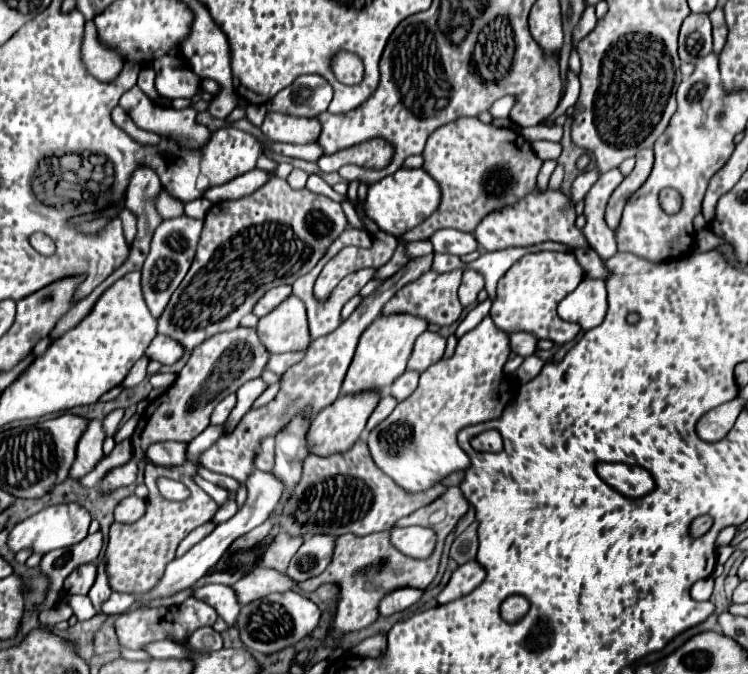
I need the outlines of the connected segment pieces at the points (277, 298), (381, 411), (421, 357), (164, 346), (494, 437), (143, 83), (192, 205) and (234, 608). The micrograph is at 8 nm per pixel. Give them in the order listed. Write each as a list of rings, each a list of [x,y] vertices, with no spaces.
[[[278,286],[278,288],[270,290],[266,296],[262,296],[262,300],[258,302],[258,306],[254,306],[254,314],[256,316],[266,316],[276,306],[280,306],[290,294],[292,294],[292,286]]]
[[[384,394],[382,398],[380,398],[380,402],[378,402],[378,406],[374,408],[374,412],[370,414],[370,418],[368,418],[368,430],[372,430],[380,420],[384,420],[392,410],[394,410],[394,406],[396,406],[398,402],[396,402],[396,398],[392,396],[392,394]]]
[[[424,332],[416,338],[412,354],[408,358],[408,370],[424,372],[430,364],[438,362],[444,356],[446,338],[442,338],[436,332]]]
[[[158,334],[150,342],[150,346],[146,350],[146,356],[150,360],[156,358],[162,364],[174,364],[174,362],[178,362],[184,356],[184,346],[178,340],[166,336],[166,334]]]
[[[484,432],[472,440],[472,448],[476,448],[478,452],[500,452],[502,438],[498,432]]]
[[[142,68],[140,70],[140,74],[138,74],[138,88],[150,98],[150,100],[158,100],[160,98],[160,94],[156,92],[156,88],[154,88],[154,70],[150,70],[150,68]]]
[[[196,198],[196,200],[188,202],[188,204],[184,204],[184,214],[202,220],[206,216],[206,212],[208,212],[210,206],[212,206],[212,202],[208,202],[206,198]]]
[[[208,584],[194,590],[196,598],[202,598],[206,604],[210,604],[218,616],[228,624],[228,628],[236,628],[236,618],[242,610],[242,604],[238,596],[234,594],[232,586],[224,584]]]

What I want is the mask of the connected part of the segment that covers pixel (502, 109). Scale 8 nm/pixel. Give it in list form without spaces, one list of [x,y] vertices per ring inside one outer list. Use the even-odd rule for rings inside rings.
[[[504,96],[504,98],[500,98],[498,102],[494,102],[490,114],[492,114],[494,118],[508,118],[508,114],[510,114],[510,110],[512,110],[514,104],[516,104],[516,98],[514,98],[514,96]]]

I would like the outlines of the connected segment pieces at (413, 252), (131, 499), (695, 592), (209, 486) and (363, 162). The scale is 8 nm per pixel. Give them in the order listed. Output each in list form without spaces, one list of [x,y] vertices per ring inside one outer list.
[[[426,240],[426,242],[408,242],[406,250],[408,250],[408,256],[410,256],[410,258],[416,258],[416,256],[430,254],[430,252],[432,252],[432,246],[430,246],[428,240]]]
[[[128,496],[124,498],[122,502],[118,502],[116,510],[114,510],[114,518],[116,522],[126,522],[126,524],[132,524],[132,522],[138,522],[142,516],[146,514],[146,502],[140,500],[138,496]]]
[[[708,576],[706,580],[698,580],[692,584],[690,588],[690,596],[694,598],[695,601],[707,601],[710,600],[714,589],[714,578]]]
[[[196,475],[194,481],[200,486],[218,505],[224,504],[228,500],[228,491],[204,480]]]
[[[372,138],[368,142],[338,150],[330,156],[320,156],[318,166],[322,172],[338,172],[346,164],[382,170],[392,162],[392,158],[394,158],[394,146],[384,138]]]

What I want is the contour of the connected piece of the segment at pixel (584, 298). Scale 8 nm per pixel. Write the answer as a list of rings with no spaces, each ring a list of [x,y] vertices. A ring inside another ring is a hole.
[[[584,278],[580,286],[568,294],[557,307],[558,316],[566,321],[582,323],[584,330],[604,322],[608,310],[608,292],[602,280]]]

